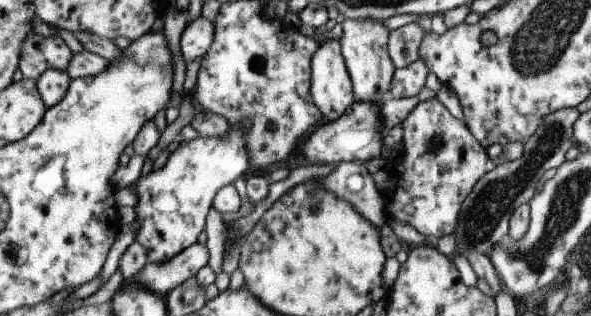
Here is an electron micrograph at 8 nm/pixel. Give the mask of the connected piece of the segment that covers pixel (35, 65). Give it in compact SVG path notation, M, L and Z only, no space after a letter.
M33 31L24 37L18 66L22 78L36 80L47 68L65 70L71 53L58 35L44 36Z

